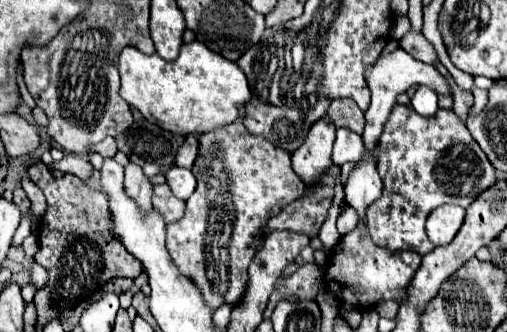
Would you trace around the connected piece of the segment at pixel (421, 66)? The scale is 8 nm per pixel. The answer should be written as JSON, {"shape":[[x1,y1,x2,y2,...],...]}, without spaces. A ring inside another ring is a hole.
{"shape":[[395,49,389,55,381,55,375,63,371,63,369,69,365,71,365,81,367,81,369,91,371,91,371,105,369,105,369,109,365,113,365,131,363,131,363,143,365,143,369,153,373,151,373,147,375,147,375,143,377,143,381,131,383,131,383,125,385,125,385,121,387,121,387,117,389,117,399,93,405,93,415,83,429,85,437,93,445,93,447,91,445,77,433,65,425,65,425,63,413,59,403,49]]}

